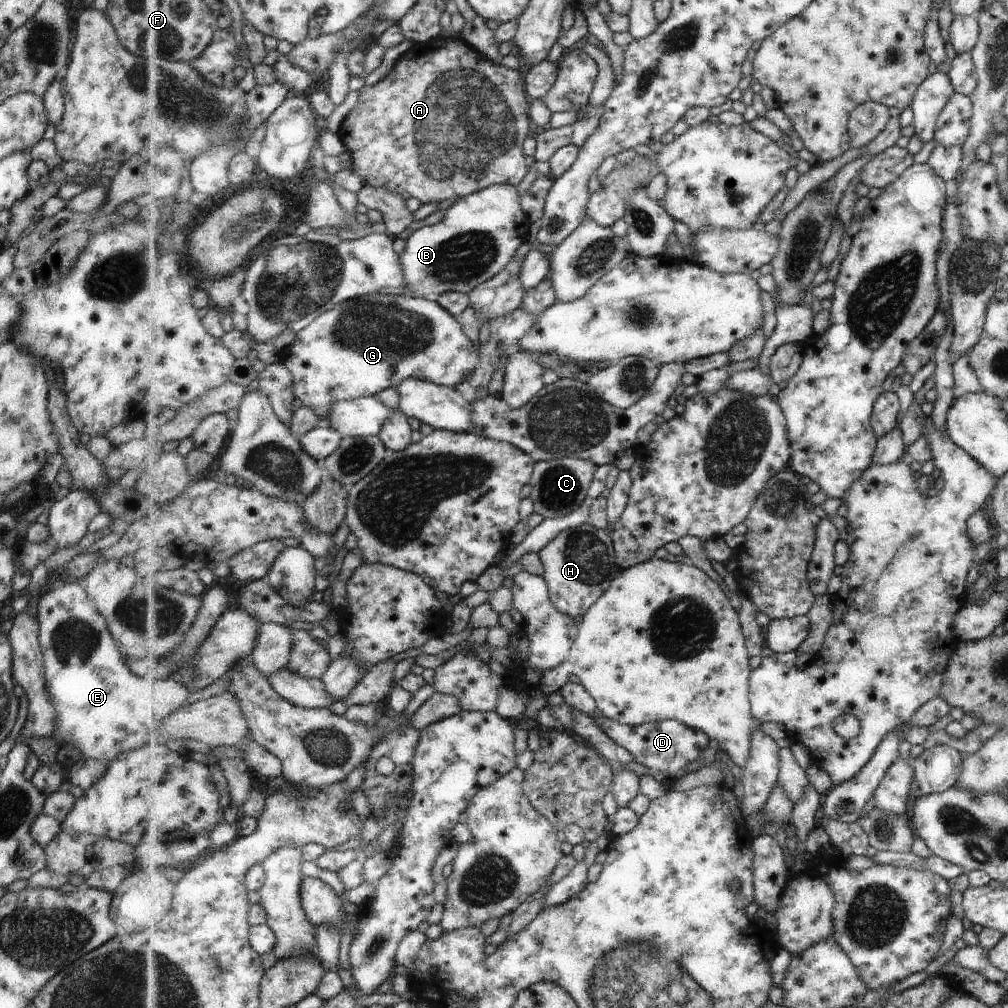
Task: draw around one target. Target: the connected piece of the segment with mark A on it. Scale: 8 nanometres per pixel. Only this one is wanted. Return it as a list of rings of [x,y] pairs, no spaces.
[[[461,36],[437,37],[425,44],[410,44],[410,50],[384,80],[360,90],[357,104],[343,119],[336,136],[351,155],[352,172],[365,180],[366,187],[389,188],[405,200],[413,197],[421,204],[439,204],[493,185],[517,186],[525,178],[523,142],[531,130],[530,103],[521,72],[491,62]]]

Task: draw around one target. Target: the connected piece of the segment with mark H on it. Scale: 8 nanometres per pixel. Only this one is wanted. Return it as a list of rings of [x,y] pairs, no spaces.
[[[583,523],[561,531],[538,553],[545,567],[544,577],[548,582],[553,604],[557,610],[571,618],[585,616],[593,603],[611,588],[621,570],[616,561],[612,535],[606,529],[598,529],[592,524]]]

